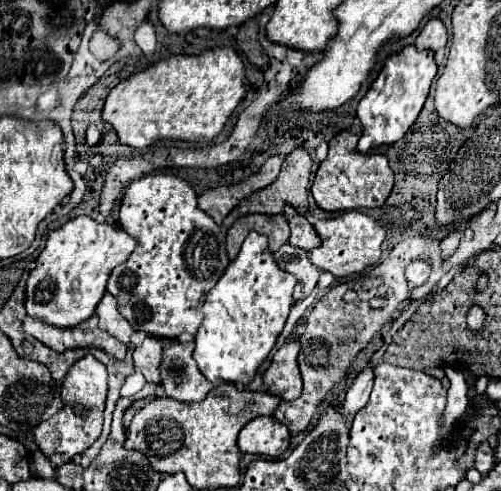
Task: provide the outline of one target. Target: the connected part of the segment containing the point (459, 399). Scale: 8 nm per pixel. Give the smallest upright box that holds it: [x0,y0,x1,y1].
[444,366,468,426]

